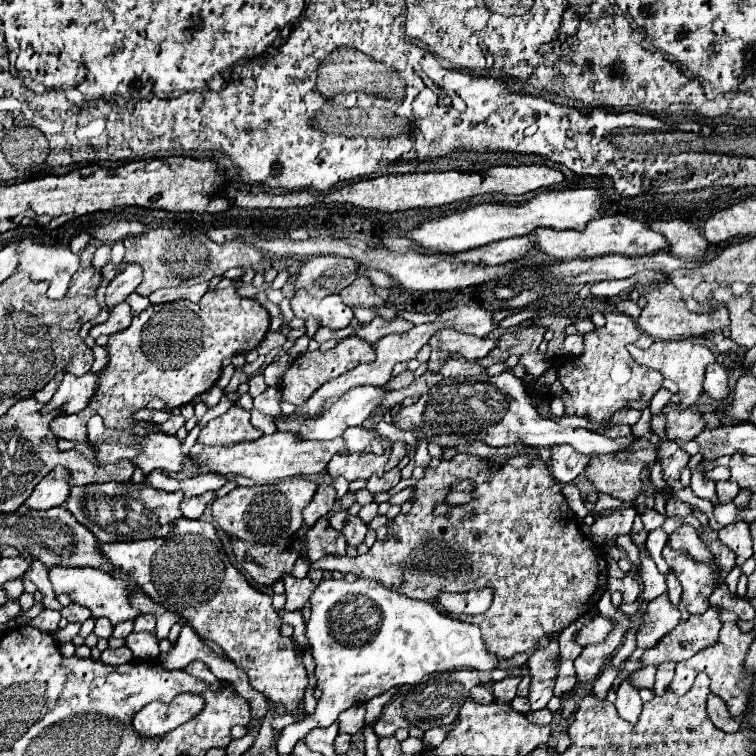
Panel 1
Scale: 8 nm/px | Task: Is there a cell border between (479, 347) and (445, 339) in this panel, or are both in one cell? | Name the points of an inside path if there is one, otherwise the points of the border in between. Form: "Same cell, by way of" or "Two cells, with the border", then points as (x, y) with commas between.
Same cell, by way of (462, 340)

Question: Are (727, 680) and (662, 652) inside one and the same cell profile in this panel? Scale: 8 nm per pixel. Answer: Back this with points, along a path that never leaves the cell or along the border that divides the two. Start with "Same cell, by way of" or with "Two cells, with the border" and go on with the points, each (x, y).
Two cells, with the border (675, 664), (688, 660), (695, 654), (700, 653), (701, 650), (713, 646), (717, 642), (722, 624)

